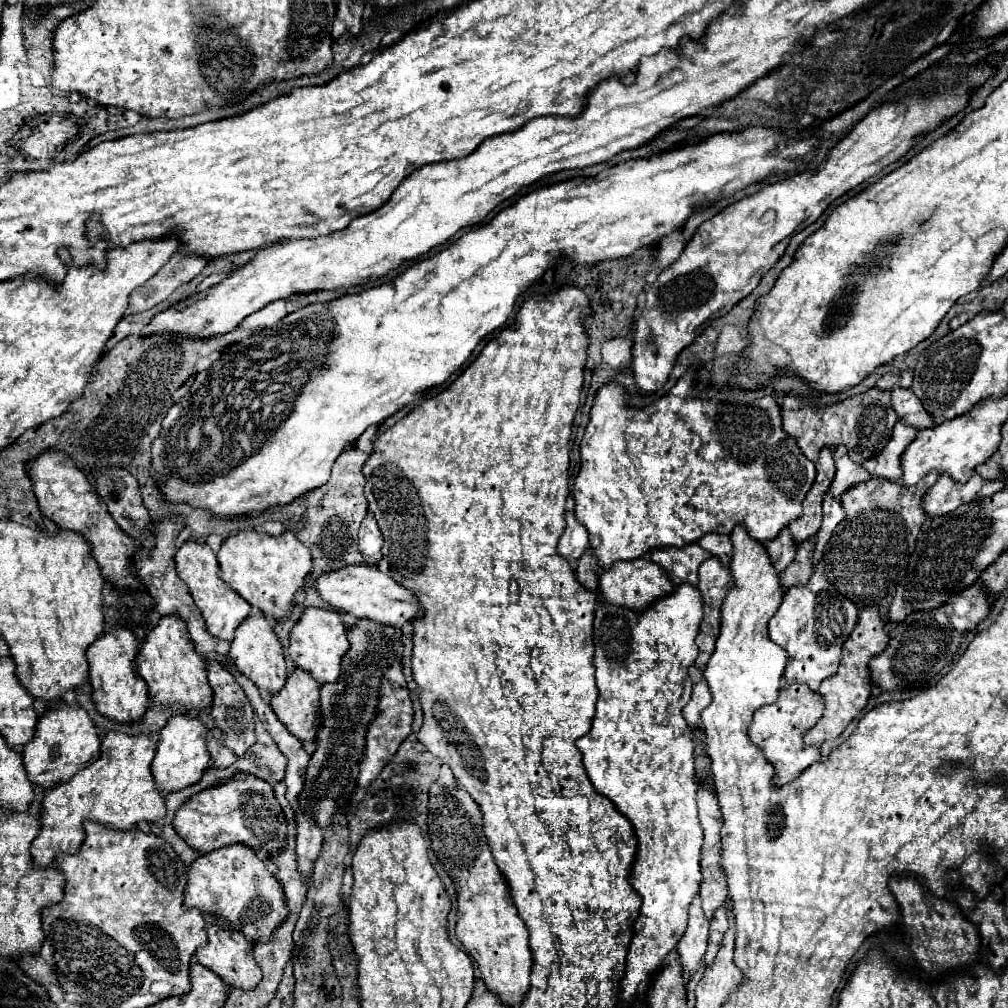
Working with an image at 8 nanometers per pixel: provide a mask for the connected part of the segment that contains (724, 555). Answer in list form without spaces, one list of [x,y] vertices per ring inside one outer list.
[[[709,533],[705,537],[699,539],[699,545],[703,549],[707,549],[711,555],[719,557],[723,561],[723,565],[729,565],[731,555],[733,555],[733,543],[729,535],[717,535],[717,533]]]

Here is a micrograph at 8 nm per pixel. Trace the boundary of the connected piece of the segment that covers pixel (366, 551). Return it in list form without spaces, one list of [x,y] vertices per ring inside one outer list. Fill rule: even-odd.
[[[367,511],[365,521],[359,527],[359,551],[365,555],[367,563],[377,563],[383,557],[381,545],[383,545],[383,537],[377,527],[377,521],[373,519],[373,513]]]

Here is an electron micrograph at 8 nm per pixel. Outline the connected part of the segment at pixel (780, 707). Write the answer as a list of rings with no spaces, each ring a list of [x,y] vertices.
[[[791,683],[785,685],[779,693],[779,699],[773,705],[761,707],[753,715],[753,725],[749,729],[751,741],[761,749],[765,759],[775,767],[775,785],[785,785],[801,775],[811,763],[821,761],[821,751],[815,745],[805,745],[803,735],[821,719],[825,711],[825,701],[821,693],[811,691],[805,683]]]

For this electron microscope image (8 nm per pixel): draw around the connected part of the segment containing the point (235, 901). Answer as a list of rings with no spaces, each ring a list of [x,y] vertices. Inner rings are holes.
[[[241,843],[215,849],[195,859],[187,871],[187,887],[183,895],[183,903],[189,909],[197,907],[199,911],[225,917],[249,941],[267,941],[271,931],[289,913],[281,883],[273,877],[265,861],[261,861],[253,849]]]

